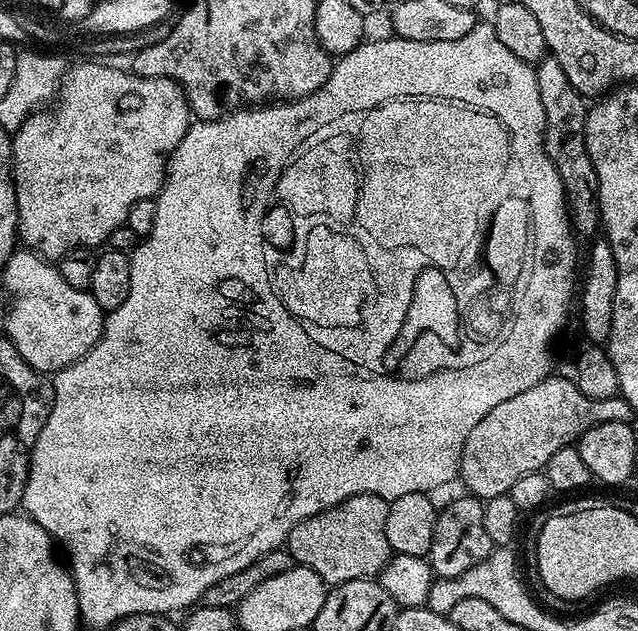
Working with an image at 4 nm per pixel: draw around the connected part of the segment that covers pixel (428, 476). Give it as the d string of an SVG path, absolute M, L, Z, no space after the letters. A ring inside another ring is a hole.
M479 21L467 37L459 37L459 41L407 41L396 37L389 39L373 39L363 41L351 53L340 56L333 64L331 77L315 93L302 99L277 101L272 105L246 105L238 110L221 116L220 119L203 119L194 122L189 132L179 141L179 145L169 157L169 166L165 184L157 192L155 198L155 225L151 233L144 236L129 255L131 261L131 290L127 292L127 301L119 305L119 309L108 312L105 316L105 327L101 330L101 340L97 342L79 361L67 365L62 371L52 376L53 404L49 410L47 421L39 433L29 455L29 476L23 489L21 507L24 514L33 519L49 534L50 539L61 543L69 550L67 566L72 574L73 583L77 587L77 600L81 611L101 611L101 603L125 603L125 599L137 599L137 583L209 583L215 585L227 573L236 573L238 569L247 569L251 561L259 561L263 553L271 553L277 547L285 547L291 529L299 525L299 521L315 517L352 495L378 495L390 501L403 497L403 493L433 493L436 487L458 478L461 470L461 454L467 441L467 433L495 409L495 405L507 401L507 397L515 397L515 393L523 393L523 389L531 389L539 385L539 381L549 378L554 370L553 359L549 356L549 342L561 331L565 318L569 315L569 302L575 299L575 283L573 274L578 274L577 243L572 223L569 222L569 207L565 204L563 181L559 181L559 173L555 173L555 165L545 152L545 114L543 101L539 101L539 85L537 72L530 64L523 62L499 37L495 37L492 22ZM410 92L429 92L433 98L430 103L403 103L399 98ZM493 165L492 181L485 175L485 167ZM485 196L493 196L489 203L481 203ZM283 304L291 305L297 313L297 323L290 319L283 310ZM541 315L553 315L546 323L541 323Z

